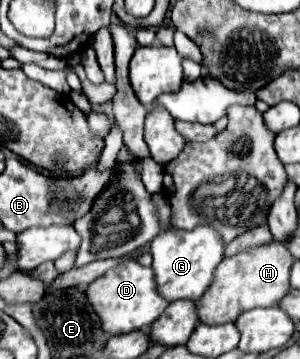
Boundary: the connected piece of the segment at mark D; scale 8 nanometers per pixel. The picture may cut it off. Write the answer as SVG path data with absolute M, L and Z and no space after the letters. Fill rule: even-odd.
M125 261L119 267L107 271L99 279L95 279L93 283L89 283L85 289L85 297L91 303L93 311L97 313L97 317L101 321L101 329L107 335L121 335L121 333L145 329L169 305L169 301L163 301L155 293L153 269L143 267L137 261Z

